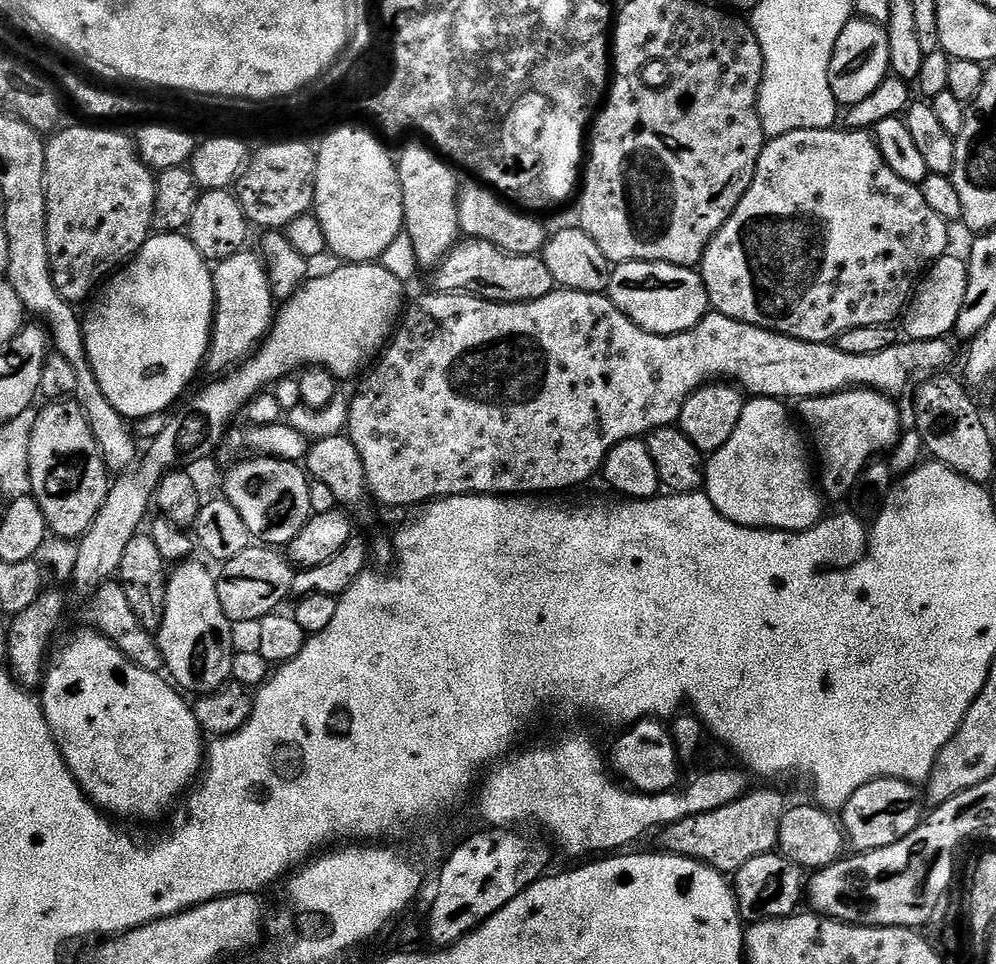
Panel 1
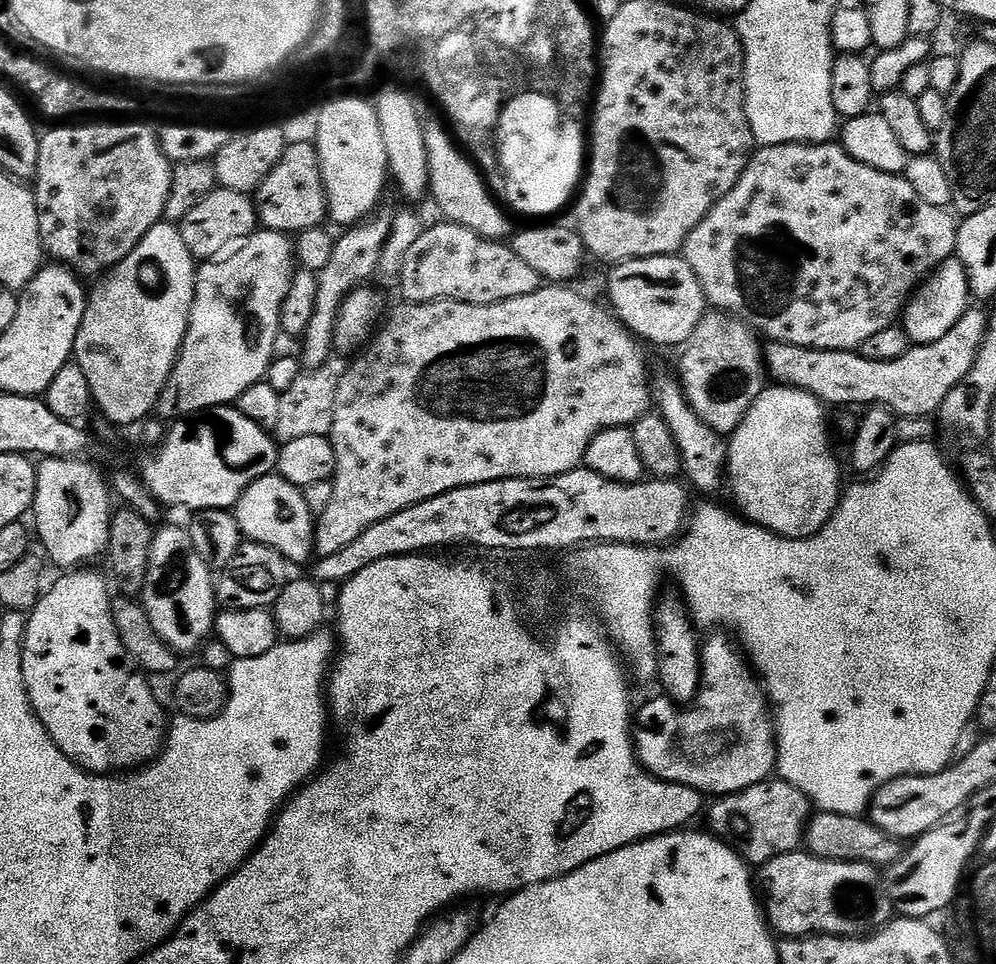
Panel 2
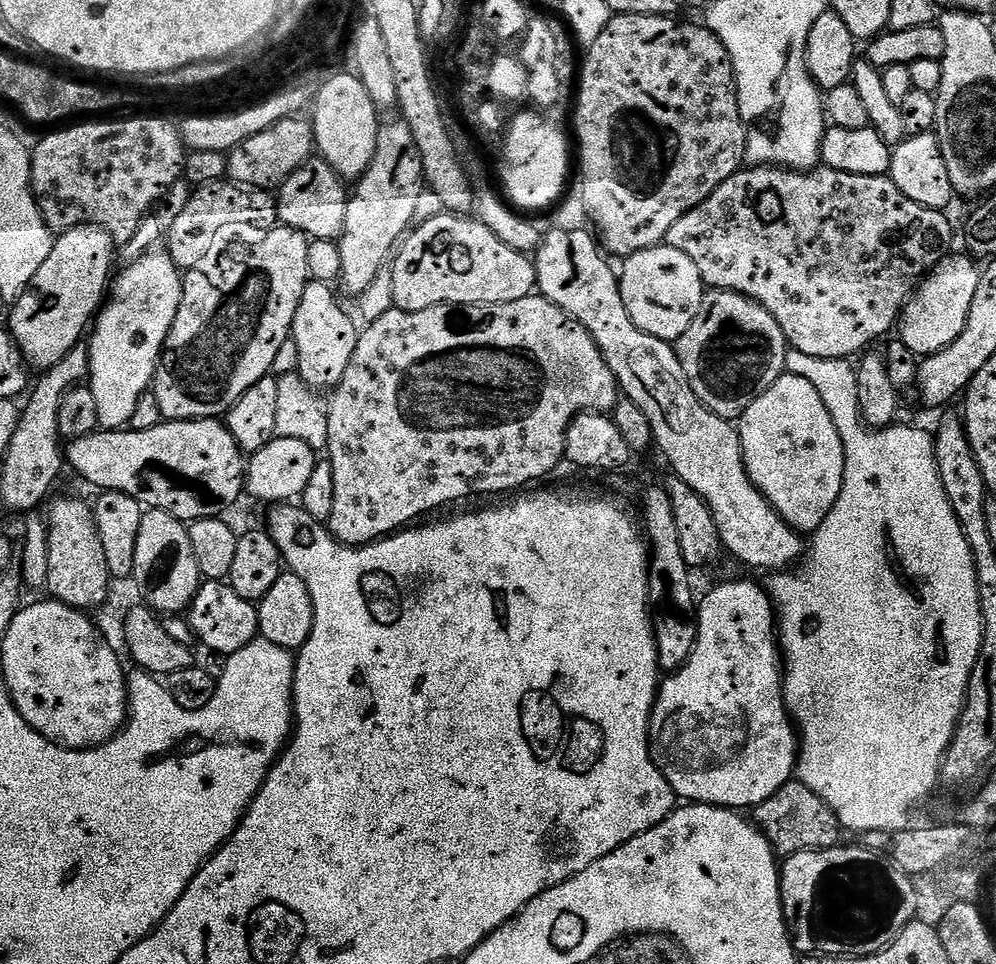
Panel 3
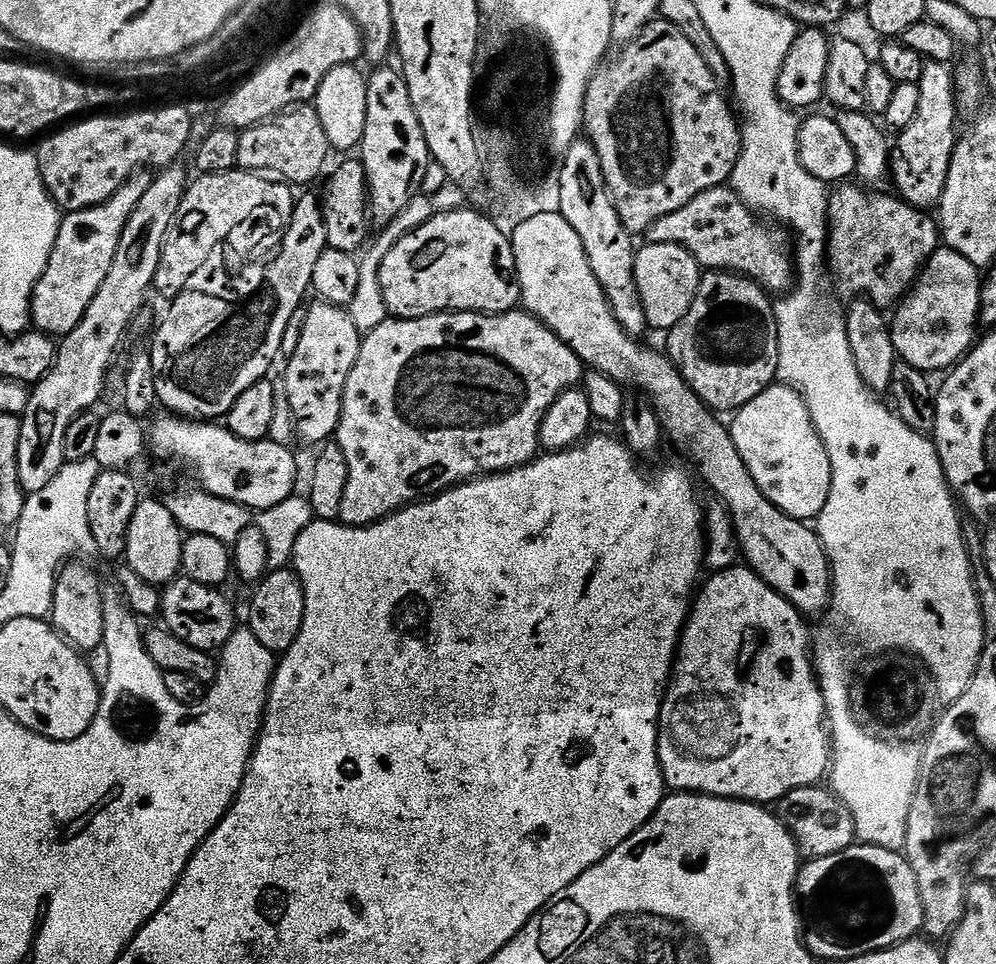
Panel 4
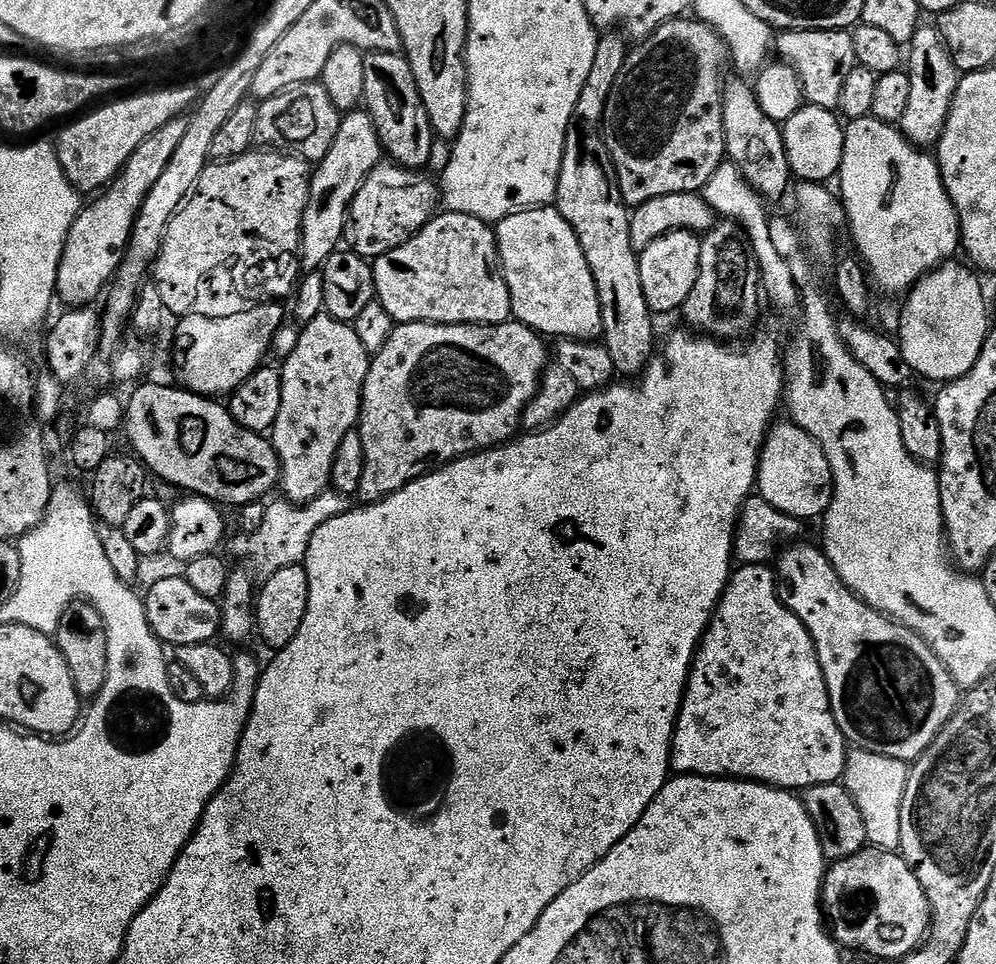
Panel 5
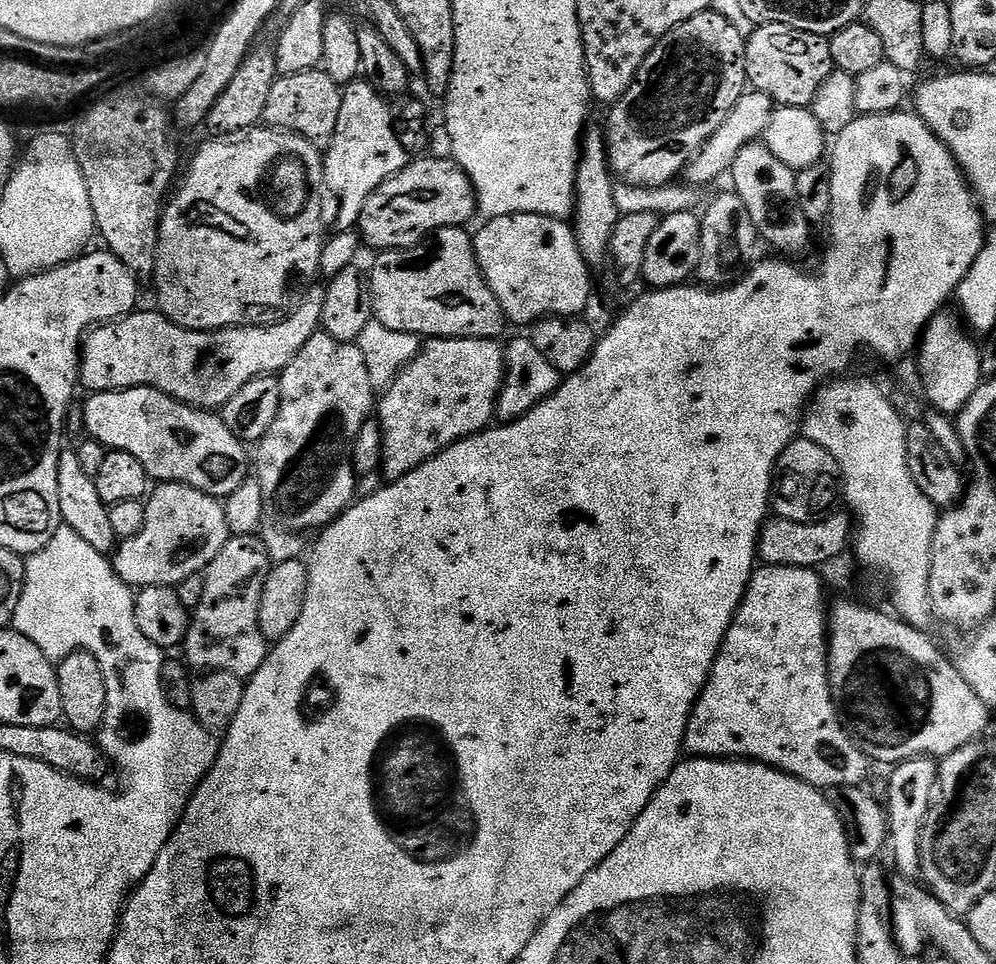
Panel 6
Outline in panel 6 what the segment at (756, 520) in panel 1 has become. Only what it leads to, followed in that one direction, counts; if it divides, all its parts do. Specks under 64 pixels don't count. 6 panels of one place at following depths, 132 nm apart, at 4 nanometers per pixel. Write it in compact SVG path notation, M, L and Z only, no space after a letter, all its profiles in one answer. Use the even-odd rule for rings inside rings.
M797 438L782 450L772 472L772 499L770 508L775 515L794 522L810 522L828 515L837 507L842 496L842 477L838 462L822 446Z

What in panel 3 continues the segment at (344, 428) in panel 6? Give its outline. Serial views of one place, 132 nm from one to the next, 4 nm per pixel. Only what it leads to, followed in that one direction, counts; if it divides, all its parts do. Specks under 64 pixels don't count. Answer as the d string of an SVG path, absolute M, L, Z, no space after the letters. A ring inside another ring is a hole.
M309 279L306 290L302 290L302 302L298 302L298 314L294 314L290 338L298 346L296 372L313 390L336 388L350 366L350 358L354 358L354 346L358 346L360 332L356 328L357 321L348 317L339 299L341 297L333 285Z

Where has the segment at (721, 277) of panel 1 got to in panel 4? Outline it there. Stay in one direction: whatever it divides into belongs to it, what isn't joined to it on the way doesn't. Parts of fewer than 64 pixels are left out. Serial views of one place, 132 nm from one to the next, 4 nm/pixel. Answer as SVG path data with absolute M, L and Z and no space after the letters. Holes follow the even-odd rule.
M844 182L828 198L828 254L826 263L831 279L847 298L867 298L881 310L899 305L917 283L925 264L941 247L940 225L927 211L915 208L899 195L887 196L880 190L869 190L856 182ZM721 186L698 194L686 206L655 220L646 240L649 244L677 244L696 259L701 269L738 272L769 293L784 294L794 280L790 236L783 227L767 228L763 223L767 224L731 186Z

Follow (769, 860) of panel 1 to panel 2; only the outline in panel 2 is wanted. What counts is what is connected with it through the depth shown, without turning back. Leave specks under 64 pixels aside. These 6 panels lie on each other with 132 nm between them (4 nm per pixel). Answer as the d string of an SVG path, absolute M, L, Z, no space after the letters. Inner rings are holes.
M807 850L782 854L759 865L758 896L769 928L780 938L815 935L863 938L894 919L894 901L881 869L862 862L823 860Z

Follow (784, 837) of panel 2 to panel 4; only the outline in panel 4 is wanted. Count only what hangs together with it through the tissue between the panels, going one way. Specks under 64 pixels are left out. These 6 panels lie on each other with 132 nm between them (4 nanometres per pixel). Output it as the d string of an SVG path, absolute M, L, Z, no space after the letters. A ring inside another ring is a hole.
M811 784L798 790L790 790L790 794L786 794L778 802L778 815L796 839L801 857L808 860L838 854L857 843L854 814L850 814L850 810L838 799L836 793L827 787Z

